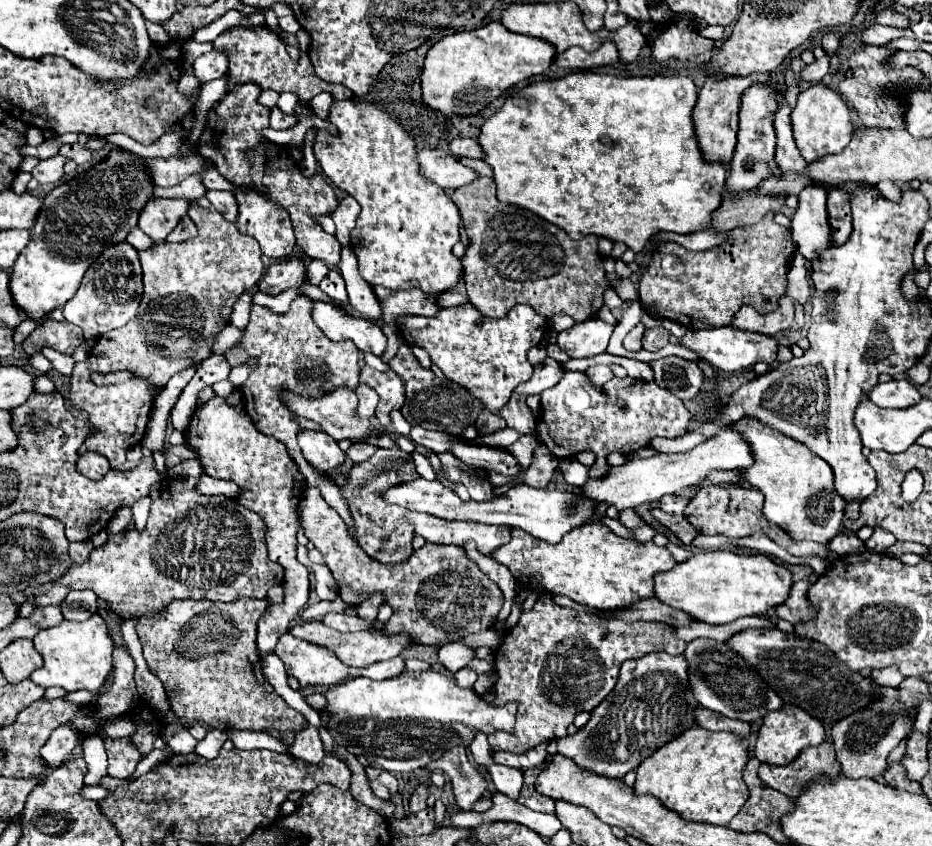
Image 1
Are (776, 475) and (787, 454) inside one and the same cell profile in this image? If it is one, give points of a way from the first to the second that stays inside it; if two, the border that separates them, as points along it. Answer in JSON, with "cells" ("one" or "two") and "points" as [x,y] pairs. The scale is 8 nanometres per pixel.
{"cells":"one","points":[[783,466]]}

